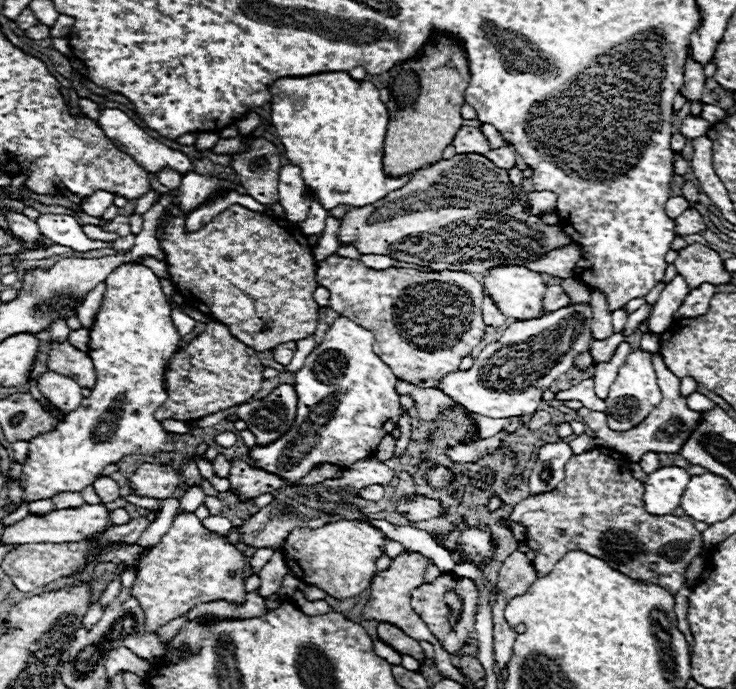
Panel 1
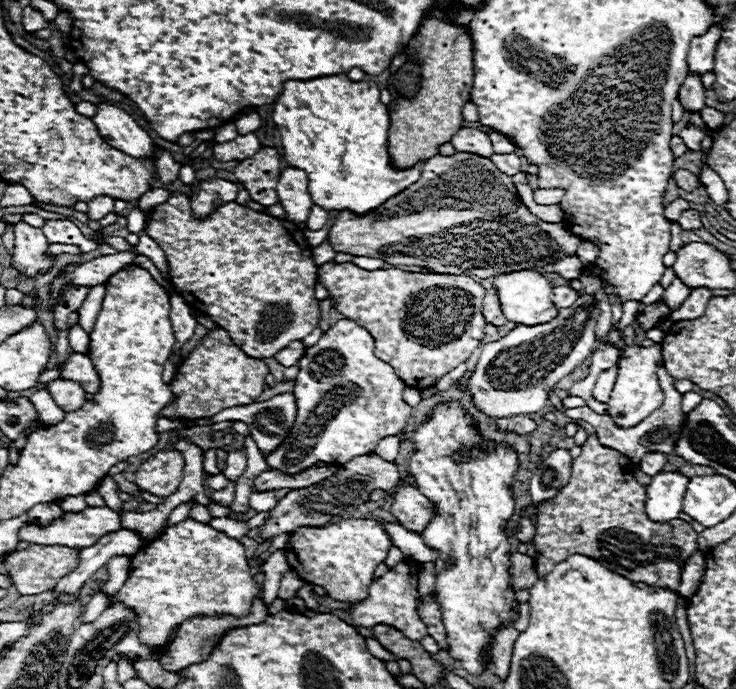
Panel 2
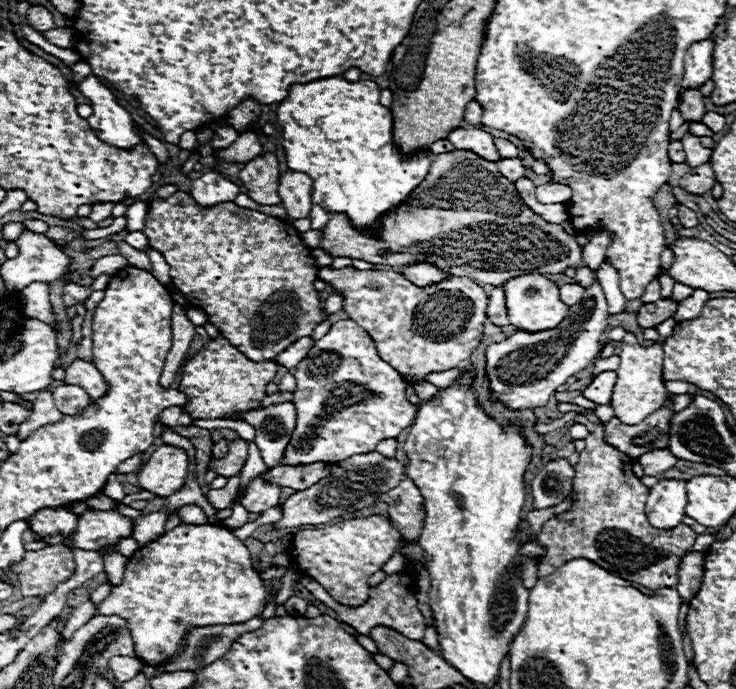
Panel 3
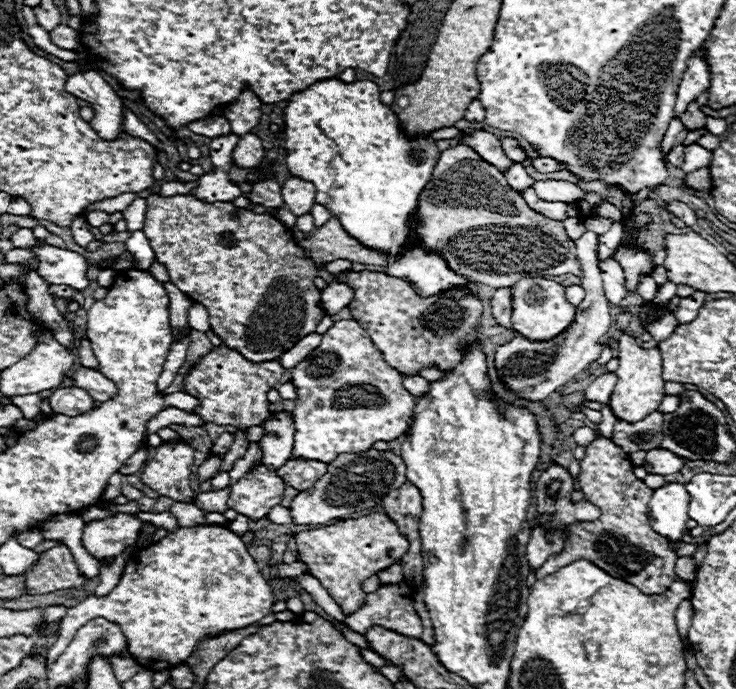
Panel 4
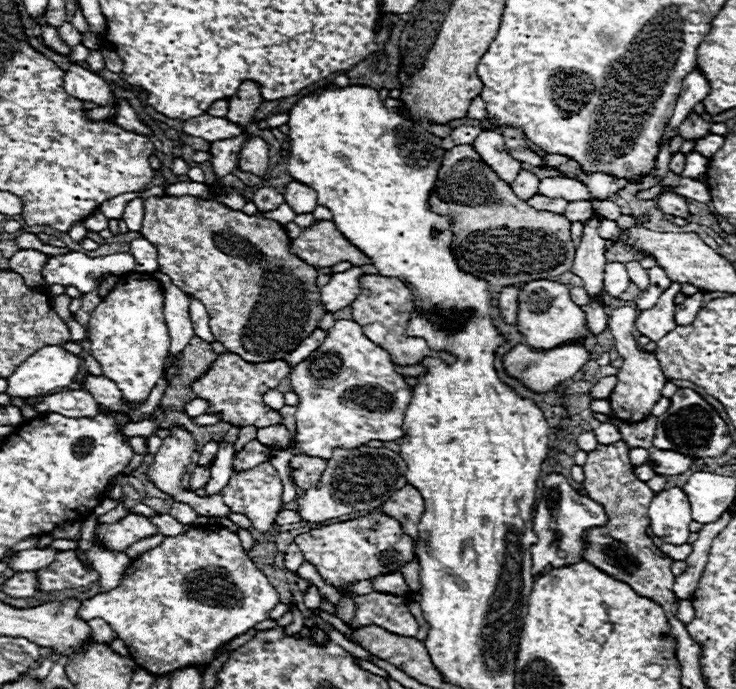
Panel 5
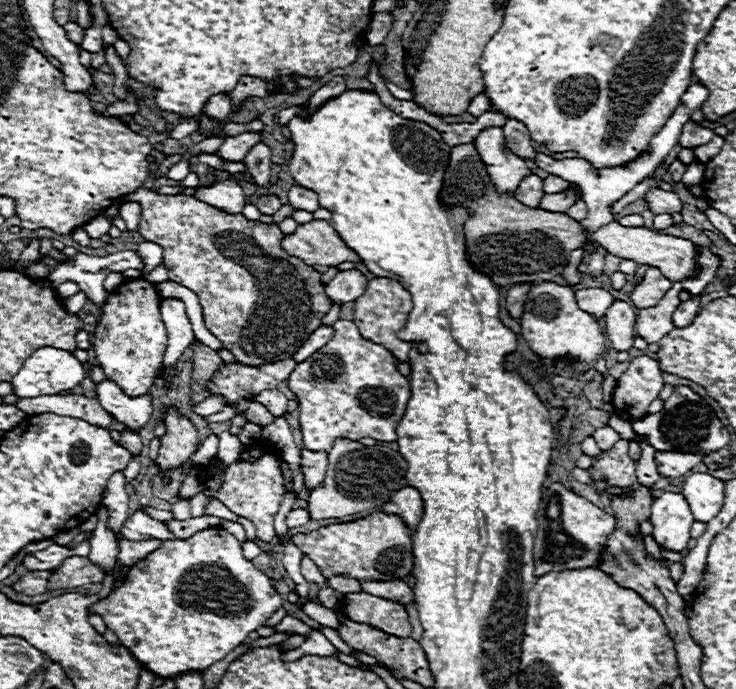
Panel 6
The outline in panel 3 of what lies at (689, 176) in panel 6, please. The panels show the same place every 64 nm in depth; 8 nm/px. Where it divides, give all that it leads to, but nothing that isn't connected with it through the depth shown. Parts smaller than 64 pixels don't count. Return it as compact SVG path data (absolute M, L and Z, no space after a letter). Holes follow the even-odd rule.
M686 134L686 136L682 138L682 144L684 144L684 154L686 154L686 164L688 164L690 168L698 168L698 166L710 162L712 150L710 150L710 148L704 148L698 138Z

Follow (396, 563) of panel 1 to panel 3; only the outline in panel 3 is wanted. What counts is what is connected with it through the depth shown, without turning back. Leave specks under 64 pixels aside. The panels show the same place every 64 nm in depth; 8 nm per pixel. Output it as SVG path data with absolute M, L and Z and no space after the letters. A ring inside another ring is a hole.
M400 572L400 574L394 574L394 576L388 576L382 584L378 584L376 588L370 590L370 598L366 604L358 606L358 608L348 608L342 604L338 604L315 580L300 575L300 583L312 593L312 595L319 601L324 601L324 604L330 609L334 610L338 614L338 620L352 626L358 634L368 634L374 626L386 626L386 628L392 628L412 640L422 640L424 636L424 630L426 630L426 624L424 624L424 616L420 614L418 610L418 602L414 598L414 580L408 572Z

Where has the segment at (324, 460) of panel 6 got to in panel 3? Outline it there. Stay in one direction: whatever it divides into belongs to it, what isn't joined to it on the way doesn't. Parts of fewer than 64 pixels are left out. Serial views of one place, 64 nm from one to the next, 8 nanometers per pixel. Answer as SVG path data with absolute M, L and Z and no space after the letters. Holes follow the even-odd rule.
M300 464L298 466L278 465L264 474L264 479L268 482L276 482L282 488L294 488L294 490L304 490L316 484L320 478L328 476L330 466L328 464Z

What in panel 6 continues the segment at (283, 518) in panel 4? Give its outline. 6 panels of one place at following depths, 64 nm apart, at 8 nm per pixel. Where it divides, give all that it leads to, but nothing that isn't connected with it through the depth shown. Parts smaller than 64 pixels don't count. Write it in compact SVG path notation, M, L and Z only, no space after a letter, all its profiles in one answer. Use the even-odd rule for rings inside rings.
M296 508L296 510L292 510L292 512L286 516L288 528L298 528L298 526L304 526L306 522L310 522L310 512L308 512L308 508Z

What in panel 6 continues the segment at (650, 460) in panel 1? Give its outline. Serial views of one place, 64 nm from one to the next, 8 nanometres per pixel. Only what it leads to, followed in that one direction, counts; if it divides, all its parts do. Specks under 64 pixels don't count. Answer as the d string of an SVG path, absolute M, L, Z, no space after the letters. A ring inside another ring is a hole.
M656 452L656 466L662 476L680 478L686 476L694 466L702 464L704 454L688 454L688 452Z

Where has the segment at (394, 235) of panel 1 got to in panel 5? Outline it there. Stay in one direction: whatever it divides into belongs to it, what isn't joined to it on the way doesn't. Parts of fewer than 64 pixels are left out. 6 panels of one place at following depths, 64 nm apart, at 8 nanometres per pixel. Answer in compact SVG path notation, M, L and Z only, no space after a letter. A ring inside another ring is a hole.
M470 144L454 146L446 152L430 204L434 212L454 218L454 254L460 268L488 280L494 288L516 286L528 280L552 280L572 270L572 222L562 214L534 210L522 202ZM330 220L314 222L310 228L304 228L298 238L290 240L290 252L316 268L330 268L338 262L352 262L354 266L370 264Z

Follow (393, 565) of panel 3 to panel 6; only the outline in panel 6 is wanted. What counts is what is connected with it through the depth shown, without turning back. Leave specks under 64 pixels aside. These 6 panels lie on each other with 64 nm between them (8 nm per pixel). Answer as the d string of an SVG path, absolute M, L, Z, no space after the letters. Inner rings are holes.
M362 580L360 588L366 594L398 602L404 608L414 602L414 592L406 582L368 582L368 580Z

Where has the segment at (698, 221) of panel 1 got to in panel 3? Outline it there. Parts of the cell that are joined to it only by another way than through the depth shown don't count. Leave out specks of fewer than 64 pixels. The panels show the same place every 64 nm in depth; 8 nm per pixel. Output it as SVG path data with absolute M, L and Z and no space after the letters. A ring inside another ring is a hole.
M678 206L678 214L676 214L678 218L680 218L680 222L682 222L682 226L684 228L694 228L694 226L698 226L698 216L696 216L696 212L694 210L690 210L690 208L686 208L686 206Z

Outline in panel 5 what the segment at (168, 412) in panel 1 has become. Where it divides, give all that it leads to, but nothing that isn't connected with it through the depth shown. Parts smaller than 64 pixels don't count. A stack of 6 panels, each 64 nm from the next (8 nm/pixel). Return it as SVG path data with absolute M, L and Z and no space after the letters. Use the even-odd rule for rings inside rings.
M228 352L220 354L212 368L200 378L198 382L192 384L192 390L196 392L198 398L204 398L210 402L210 412L222 412L224 422L236 424L236 426L256 426L256 428L266 428L272 424L282 422L280 414L270 410L262 402L262 394L276 388L288 374L292 372L292 366L286 360L272 360L264 364L248 364L240 360L240 356Z

